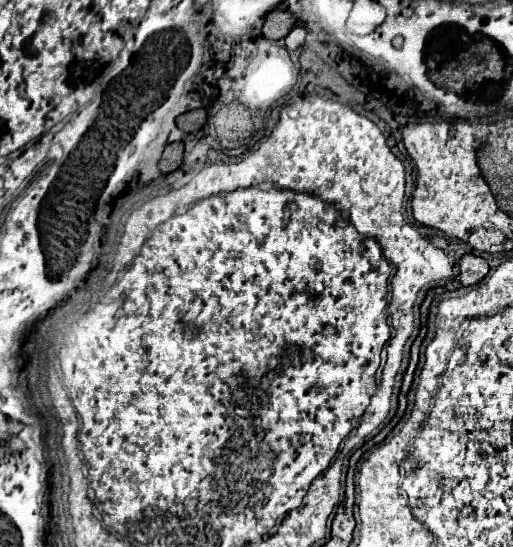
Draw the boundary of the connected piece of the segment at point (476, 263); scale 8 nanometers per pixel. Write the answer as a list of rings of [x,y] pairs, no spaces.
[[[474,254],[462,256],[462,260],[460,260],[460,276],[458,276],[462,286],[474,286],[486,274],[488,274],[488,264],[486,264],[484,258],[474,256]]]

